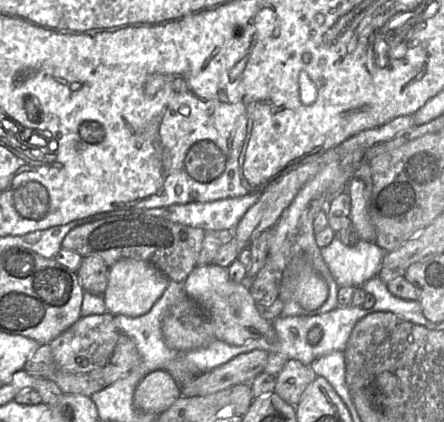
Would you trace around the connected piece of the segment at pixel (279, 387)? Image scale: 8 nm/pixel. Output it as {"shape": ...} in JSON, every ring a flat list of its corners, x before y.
{"shape":[[288,359,275,376,274,391,287,403,296,406,308,384,316,377,309,365]]}

